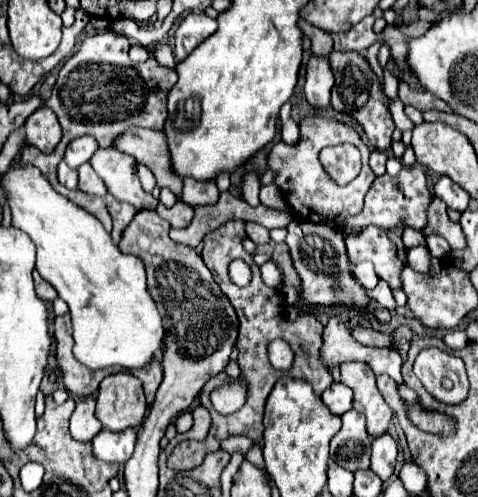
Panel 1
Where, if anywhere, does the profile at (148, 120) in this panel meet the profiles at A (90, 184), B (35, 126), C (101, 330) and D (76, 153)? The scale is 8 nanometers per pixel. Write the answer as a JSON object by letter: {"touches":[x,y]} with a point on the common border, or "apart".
{"A":{"touches":[89,194]},"B":{"touches":[61,132]},"C":{"touches":[64,195]},"D":{"touches":[79,137]}}

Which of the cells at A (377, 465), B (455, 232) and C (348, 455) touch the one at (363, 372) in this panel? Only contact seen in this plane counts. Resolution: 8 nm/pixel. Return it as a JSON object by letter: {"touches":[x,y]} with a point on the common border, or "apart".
{"A":{"touches":[381,433]},"B":"apart","C":{"touches":[365,421]}}

